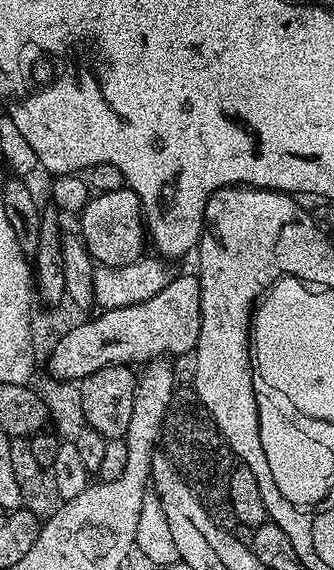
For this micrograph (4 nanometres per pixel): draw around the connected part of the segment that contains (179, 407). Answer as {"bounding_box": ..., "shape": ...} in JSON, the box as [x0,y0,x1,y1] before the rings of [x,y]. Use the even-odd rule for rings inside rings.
{"bounding_box":[160,396,239,530],"shape":[[[179,396],[170,402],[170,409],[162,421],[160,441],[164,446],[165,456],[178,468],[183,481],[194,492],[196,499],[200,499],[204,511],[208,511],[208,515],[220,528],[232,530],[239,525],[234,517],[230,498],[230,476],[236,458],[209,411],[203,407],[197,396],[189,396]]]}

